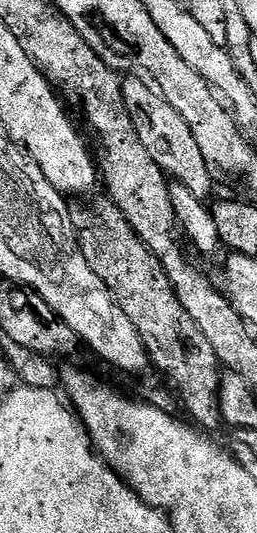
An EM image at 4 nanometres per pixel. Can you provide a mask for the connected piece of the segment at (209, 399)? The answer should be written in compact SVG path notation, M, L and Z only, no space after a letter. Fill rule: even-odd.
M102 199L94 205L81 205L78 209L76 206L71 216L77 241L91 271L103 279L123 315L135 323L135 331L139 331L143 347L149 352L152 368L165 373L166 379L177 388L194 422L216 418L219 413L217 387L223 366L203 331L199 331L191 315L183 311L159 259L155 259L153 252L137 238L128 218L111 200Z

